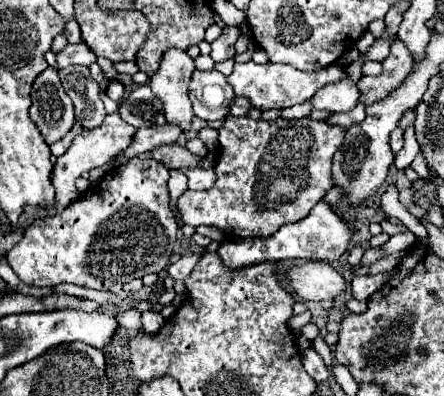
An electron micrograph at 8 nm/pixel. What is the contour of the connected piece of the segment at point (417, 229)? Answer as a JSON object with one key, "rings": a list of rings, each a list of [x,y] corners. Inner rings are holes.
{"rings":[[[391,183],[387,187],[387,191],[381,195],[381,209],[385,211],[387,217],[397,217],[403,225],[407,225],[407,229],[413,229],[417,239],[425,239],[427,237],[427,229],[399,203],[397,195],[399,195],[399,191],[397,191],[395,183]]]}

